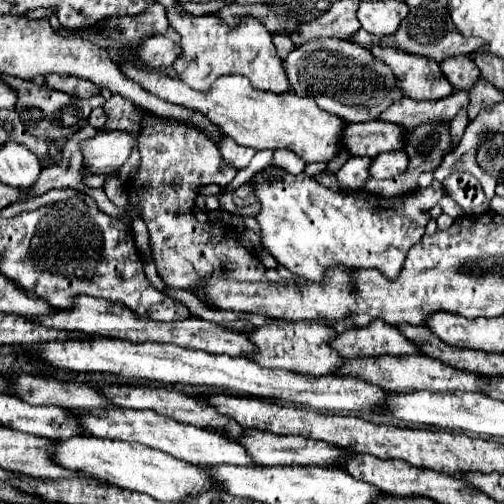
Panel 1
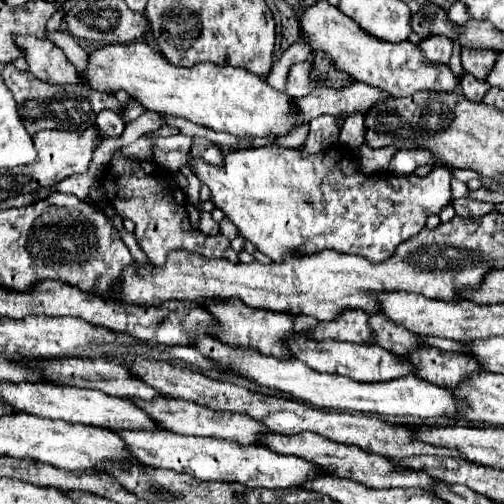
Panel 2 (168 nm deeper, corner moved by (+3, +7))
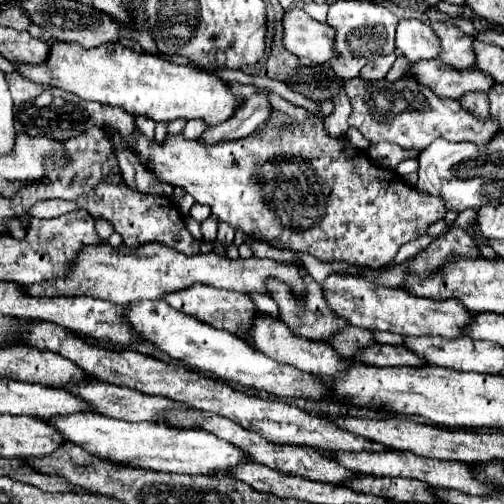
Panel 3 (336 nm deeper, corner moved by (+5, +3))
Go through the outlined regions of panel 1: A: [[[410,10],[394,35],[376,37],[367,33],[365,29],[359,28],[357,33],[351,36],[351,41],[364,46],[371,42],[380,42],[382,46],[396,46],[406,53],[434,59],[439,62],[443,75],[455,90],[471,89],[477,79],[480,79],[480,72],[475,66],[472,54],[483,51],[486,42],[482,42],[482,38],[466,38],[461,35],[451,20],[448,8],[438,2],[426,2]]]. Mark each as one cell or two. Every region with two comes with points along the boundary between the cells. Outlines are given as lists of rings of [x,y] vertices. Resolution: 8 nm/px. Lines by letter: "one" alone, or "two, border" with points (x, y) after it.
A: two, border (471, 56), (461, 54), (443, 58), (439, 62)

